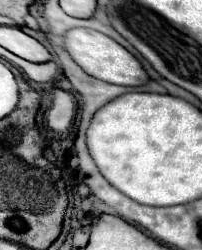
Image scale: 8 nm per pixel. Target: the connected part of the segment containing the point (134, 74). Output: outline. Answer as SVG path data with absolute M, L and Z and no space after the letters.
M71 29L71 31L67 31L65 33L65 49L75 59L75 63L79 67L83 67L83 71L95 79L101 79L101 81L107 81L113 85L129 85L129 87L141 87L149 81L149 75L145 73L143 65L137 61L135 55L131 55L115 39L111 39L105 33L99 33L95 29Z

